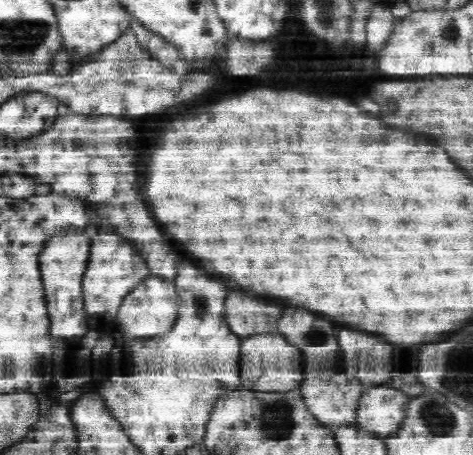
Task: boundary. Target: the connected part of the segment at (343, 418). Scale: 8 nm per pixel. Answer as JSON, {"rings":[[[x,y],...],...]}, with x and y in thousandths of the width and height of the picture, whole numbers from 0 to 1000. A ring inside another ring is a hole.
{"rings":[[[700,829],[700,837],[641,833],[630,857],[653,908],[696,943],[751,925],[751,895],[763,868],[763,842],[742,829]]]}

